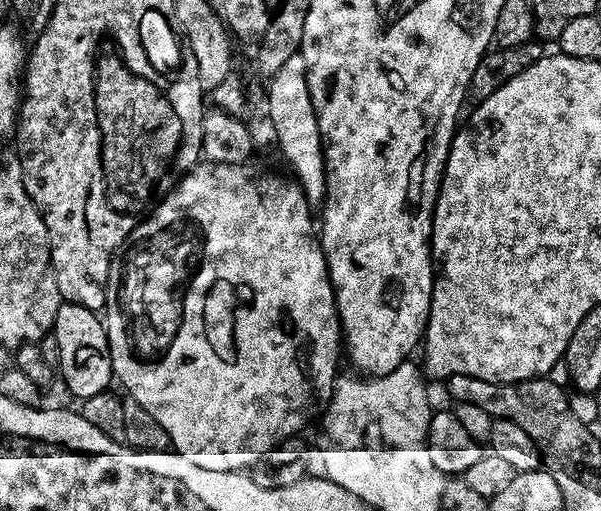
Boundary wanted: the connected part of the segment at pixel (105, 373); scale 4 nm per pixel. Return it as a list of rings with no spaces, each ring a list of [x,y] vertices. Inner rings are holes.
[[[62,302],[53,322],[52,338],[57,338],[57,359],[61,362],[59,375],[65,378],[65,387],[78,400],[95,397],[114,382],[113,362],[109,352],[109,338],[102,316],[78,303]]]

